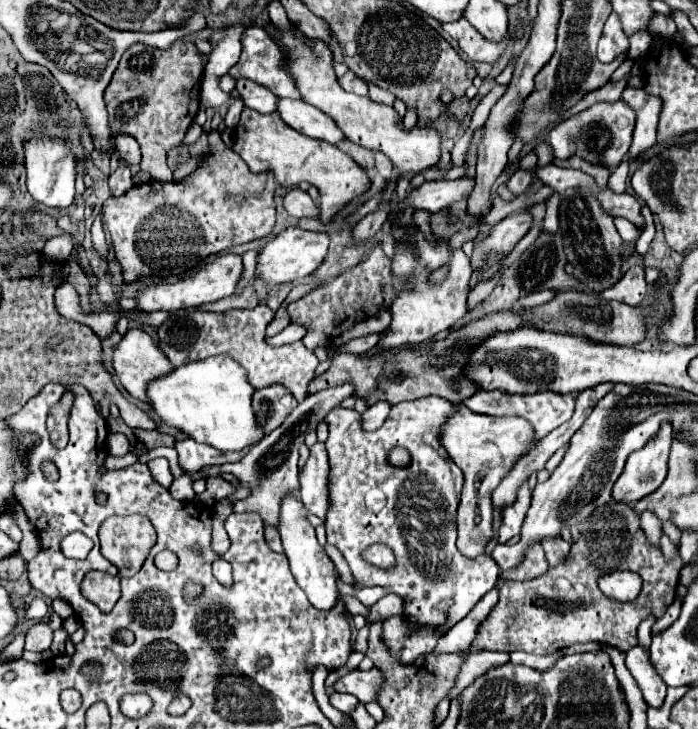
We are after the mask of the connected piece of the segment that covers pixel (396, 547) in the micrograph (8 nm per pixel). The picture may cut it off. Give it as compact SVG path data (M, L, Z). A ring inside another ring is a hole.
M426 397L416 401L402 401L392 407L384 425L376 431L364 431L360 427L360 415L352 409L334 409L326 417L330 425L330 437L326 441L330 457L330 507L326 513L326 539L328 545L340 549L354 575L354 587L384 587L388 593L402 597L404 615L412 629L436 627L438 631L450 631L468 611L496 587L500 569L488 557L466 559L456 549L456 509L460 501L462 471L448 457L444 447L438 443L442 425L446 423L448 411L452 411L446 399ZM392 447L406 447L412 453L412 463L404 469L392 467L388 463L388 453ZM374 543L388 545L396 555L396 567L382 571L368 565L362 559L362 551Z

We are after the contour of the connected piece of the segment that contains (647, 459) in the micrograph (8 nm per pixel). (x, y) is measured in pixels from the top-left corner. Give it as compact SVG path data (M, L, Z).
M666 421L658 429L658 435L654 435L654 439L650 439L642 451L634 451L626 461L626 467L612 491L614 501L634 505L664 483L668 471L670 441L672 427L670 421Z

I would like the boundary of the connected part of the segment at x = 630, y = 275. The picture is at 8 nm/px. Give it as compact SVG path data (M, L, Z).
M630 267L626 275L602 293L602 299L616 299L626 305L638 305L646 295L645 267Z

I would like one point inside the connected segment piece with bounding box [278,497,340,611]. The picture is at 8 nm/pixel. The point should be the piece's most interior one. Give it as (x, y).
(314, 572)

